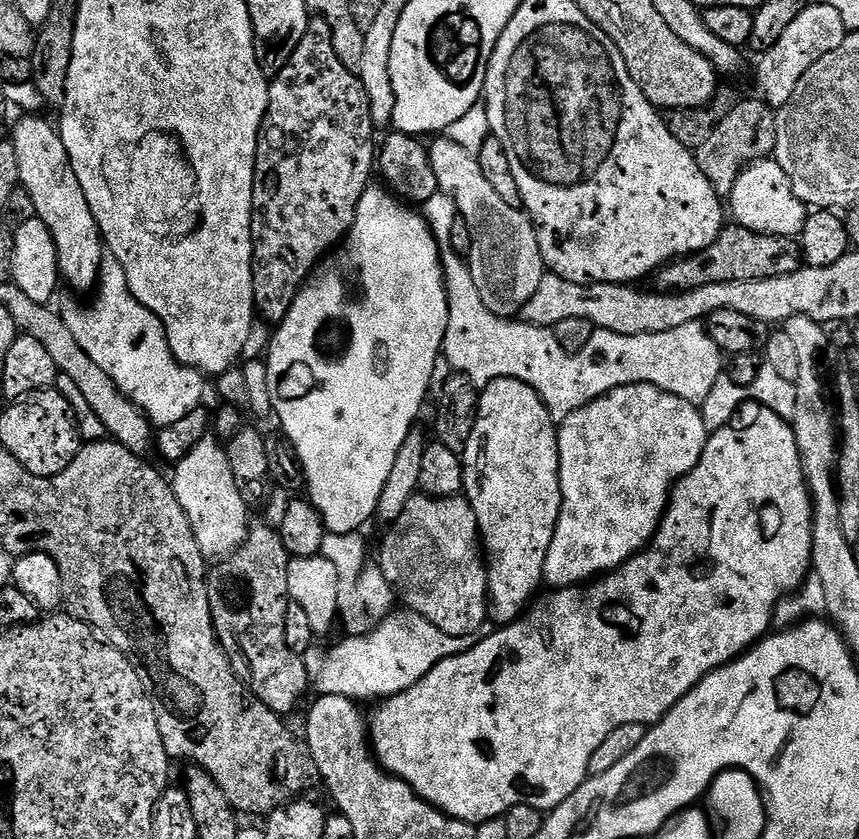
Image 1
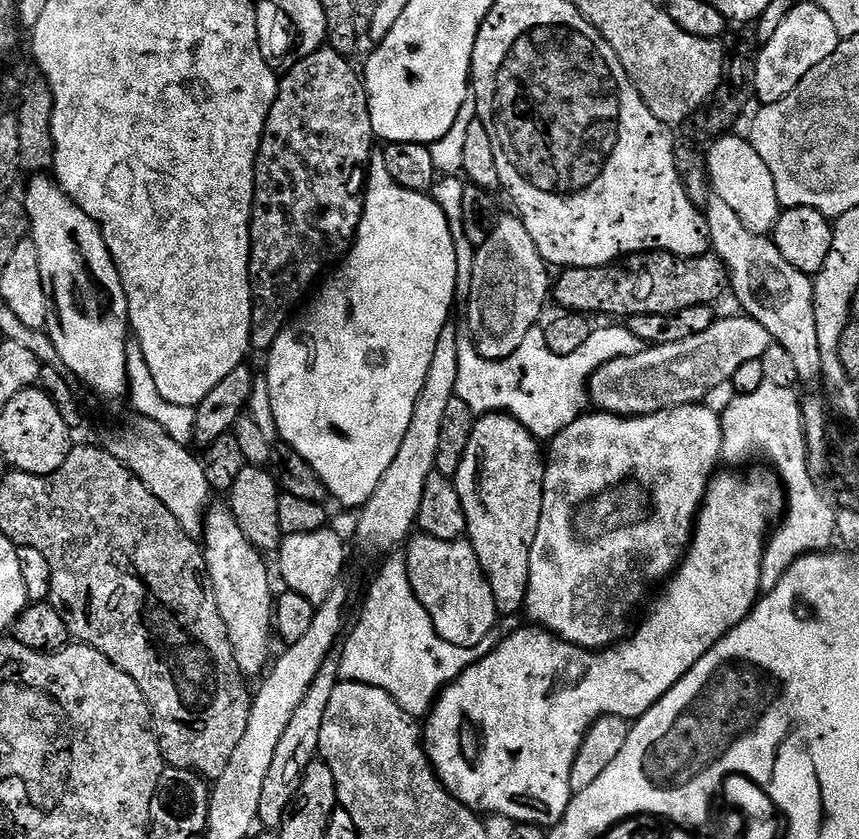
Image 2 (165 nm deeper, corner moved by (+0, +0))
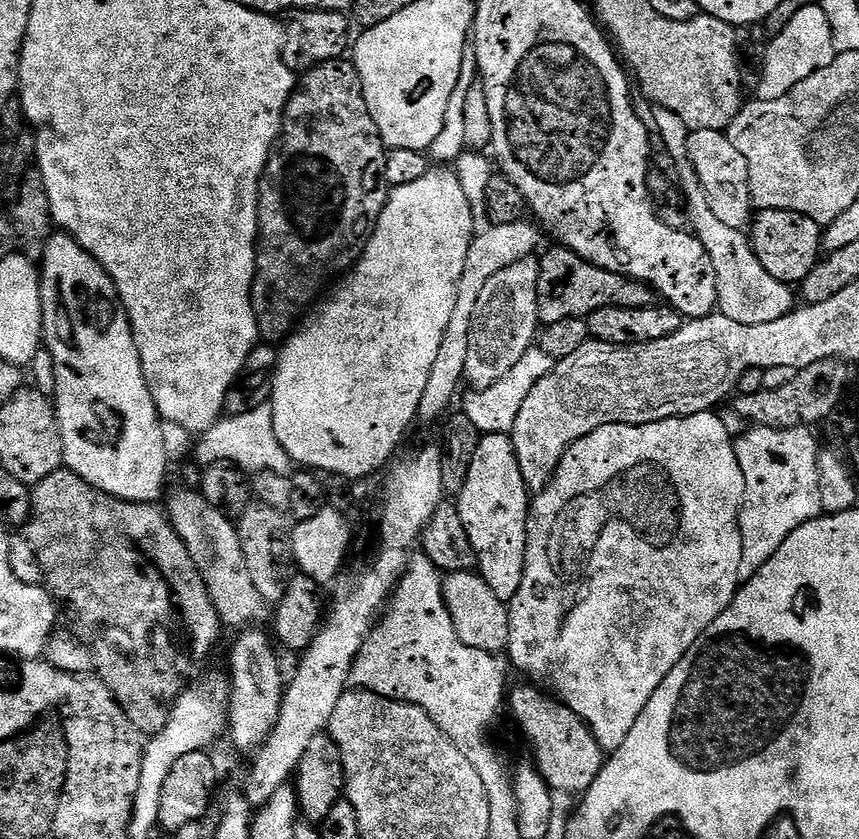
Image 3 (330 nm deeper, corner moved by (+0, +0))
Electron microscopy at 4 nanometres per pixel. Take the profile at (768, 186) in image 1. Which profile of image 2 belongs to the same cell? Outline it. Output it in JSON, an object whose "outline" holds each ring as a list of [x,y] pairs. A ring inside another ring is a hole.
{"outline":[[[736,135],[721,136],[709,147],[712,149],[706,152],[706,173],[710,188],[712,184],[711,191],[722,198],[722,202],[727,202],[734,214],[738,214],[746,230],[771,233],[782,211],[778,202],[778,190],[774,190],[774,174],[770,174],[770,166],[762,162],[758,150],[754,150],[754,146],[745,137],[743,140]]]}

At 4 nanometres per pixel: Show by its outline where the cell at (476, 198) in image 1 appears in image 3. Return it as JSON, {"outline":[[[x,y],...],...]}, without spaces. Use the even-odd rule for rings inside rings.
{"outline":[[[535,255],[498,270],[482,294],[478,294],[478,306],[472,315],[470,326],[470,350],[466,354],[464,380],[473,389],[492,386],[523,361],[528,349],[533,347],[541,327],[538,318],[538,270],[540,261]]]}

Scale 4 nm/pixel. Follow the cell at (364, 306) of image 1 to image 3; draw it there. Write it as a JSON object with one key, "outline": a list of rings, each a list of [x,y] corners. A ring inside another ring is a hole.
{"outline":[[[429,170],[426,174],[422,174],[422,178],[418,178],[418,182],[410,182],[407,186],[392,188],[389,193],[384,201],[384,209],[376,217],[374,227],[359,253],[359,256],[361,255],[360,261],[358,261],[358,256],[347,273],[349,276],[332,293],[329,291],[299,321],[298,327],[292,335],[283,341],[276,361],[276,376],[272,380],[270,407],[274,418],[274,434],[278,438],[278,442],[282,442],[286,454],[290,454],[290,458],[297,465],[305,464],[308,468],[321,468],[319,470],[321,473],[346,476],[349,481],[379,473],[379,468],[384,463],[387,465],[393,459],[391,456],[395,454],[400,439],[407,434],[408,427],[414,422],[417,423],[420,403],[422,402],[422,390],[426,390],[426,382],[430,382],[430,370],[434,366],[434,358],[438,358],[438,346],[442,346],[442,334],[446,330],[446,326],[450,326],[450,314],[454,310],[454,302],[458,298],[458,282],[462,278],[462,266],[466,266],[466,254],[474,235],[472,204],[468,201],[470,194],[458,182],[455,171]]]}

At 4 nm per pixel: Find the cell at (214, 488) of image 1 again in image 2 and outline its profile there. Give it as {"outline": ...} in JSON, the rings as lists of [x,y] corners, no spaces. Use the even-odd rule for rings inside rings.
{"outline":[[[227,506],[209,507],[208,514],[204,517],[202,544],[208,578],[214,590],[214,598],[218,602],[218,614],[222,614],[222,622],[226,622],[226,630],[234,646],[234,658],[238,662],[240,673],[246,678],[256,675],[259,677],[269,667],[270,657],[273,655],[272,640],[274,644],[274,591],[272,592],[272,584],[268,581],[268,564],[264,561],[267,559],[249,542],[246,534],[242,532],[242,526],[238,526],[231,508]]]}

